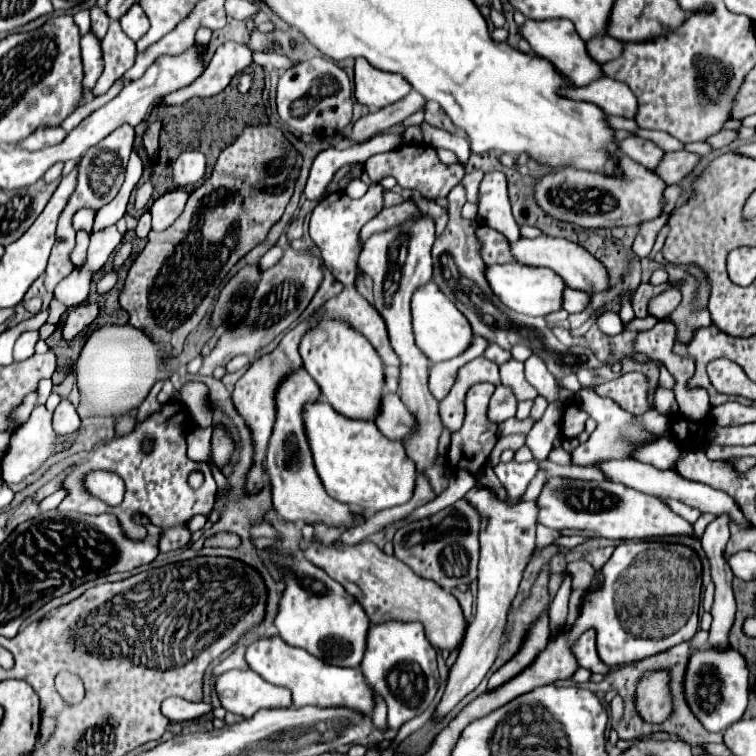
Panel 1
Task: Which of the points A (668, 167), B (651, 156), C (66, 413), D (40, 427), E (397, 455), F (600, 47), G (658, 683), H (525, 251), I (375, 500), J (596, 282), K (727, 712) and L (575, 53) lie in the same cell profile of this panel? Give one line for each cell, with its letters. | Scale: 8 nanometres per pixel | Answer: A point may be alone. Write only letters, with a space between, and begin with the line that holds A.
A
B
C
D
E I
F
G
H J
K
L

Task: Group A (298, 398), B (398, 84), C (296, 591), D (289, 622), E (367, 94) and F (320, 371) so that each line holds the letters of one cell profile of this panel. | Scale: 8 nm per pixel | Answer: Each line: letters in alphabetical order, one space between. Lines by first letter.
A
B E
C D
F

